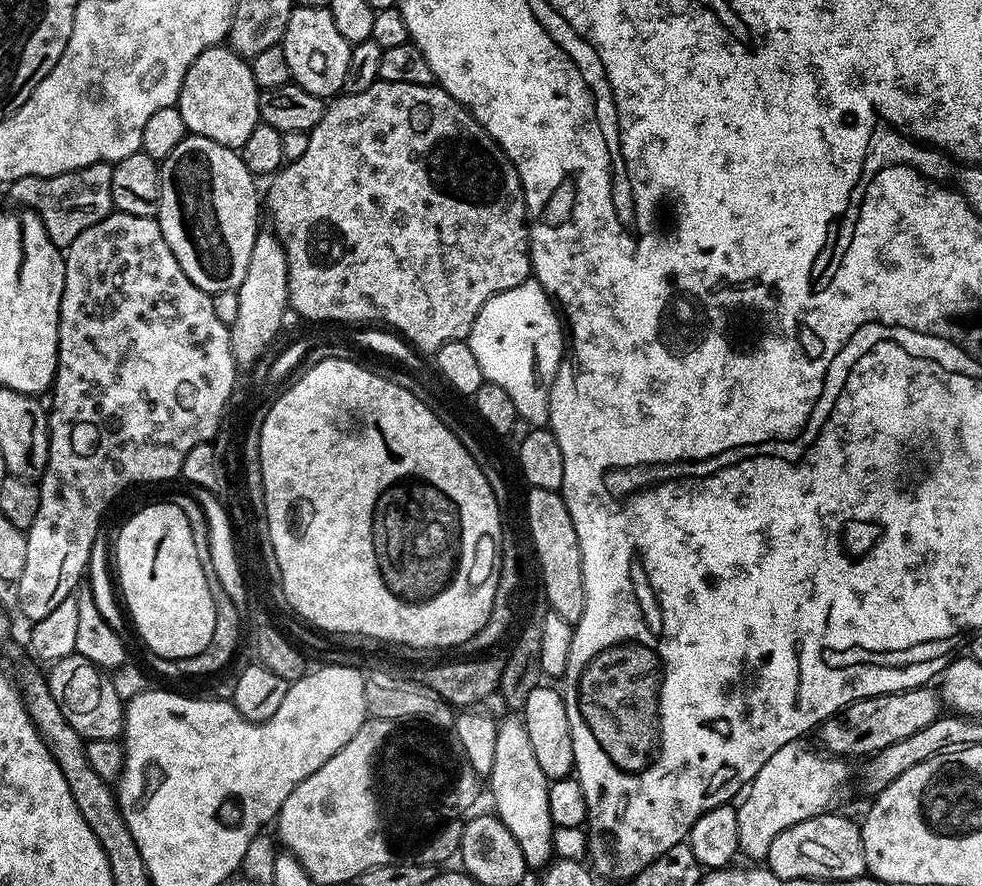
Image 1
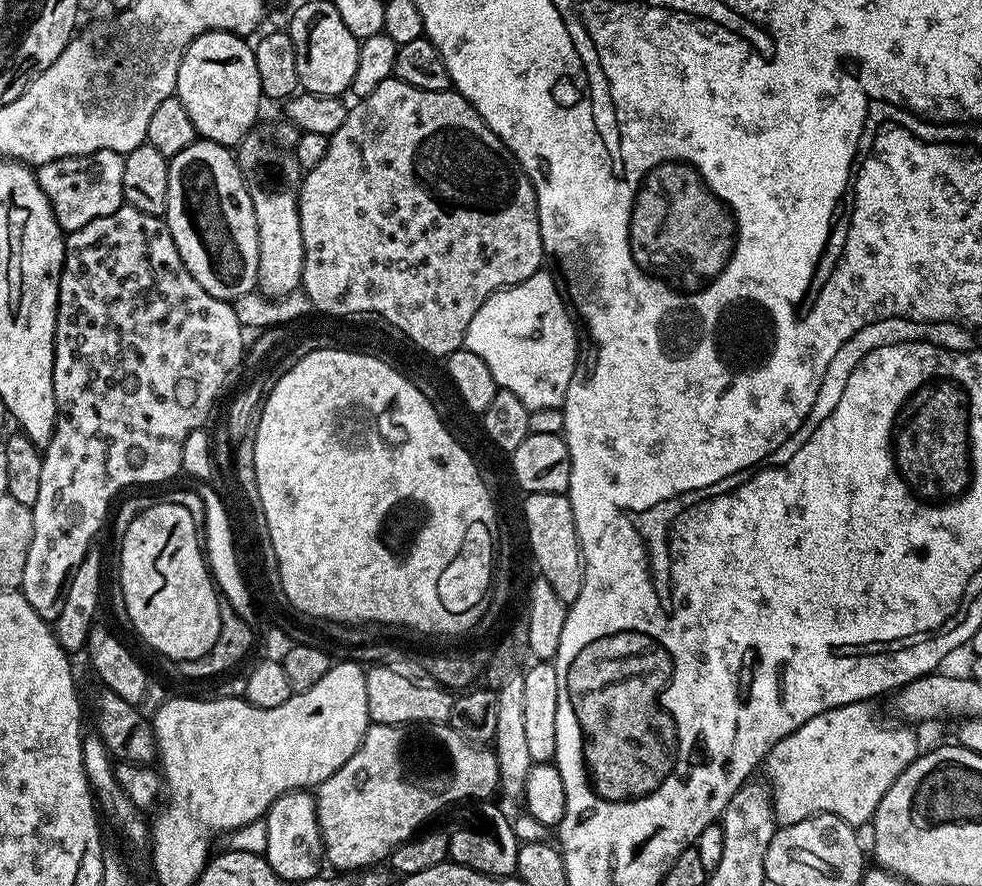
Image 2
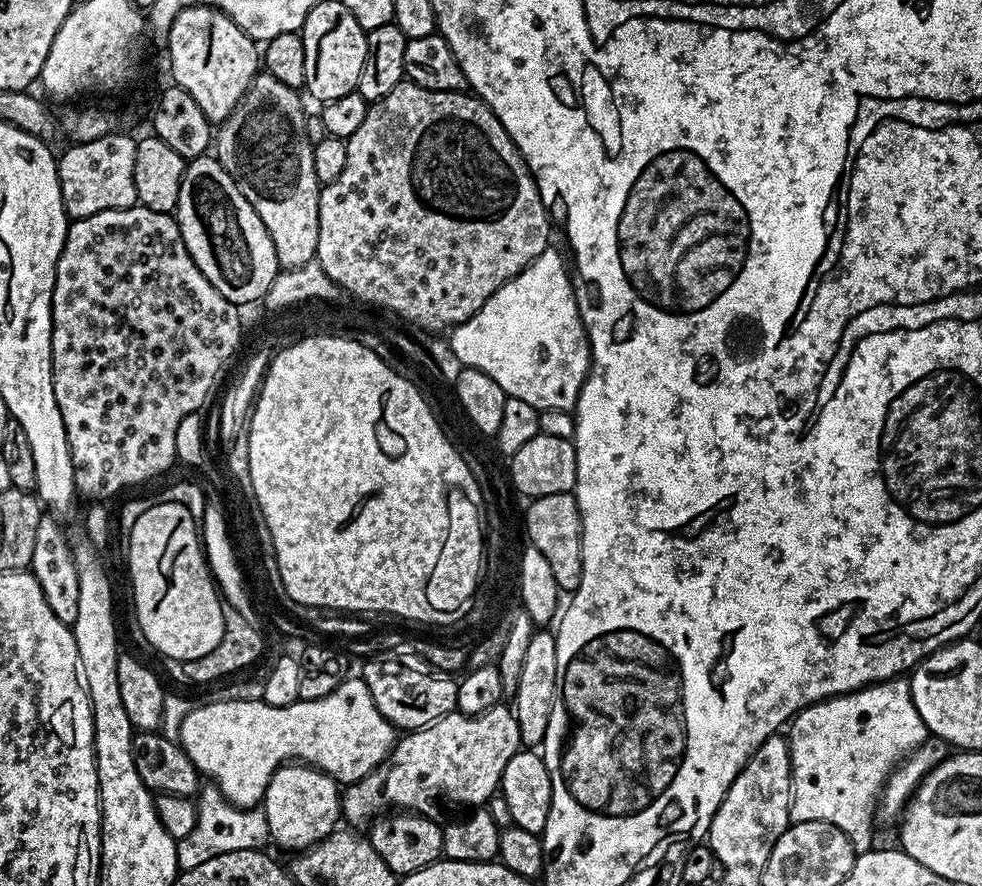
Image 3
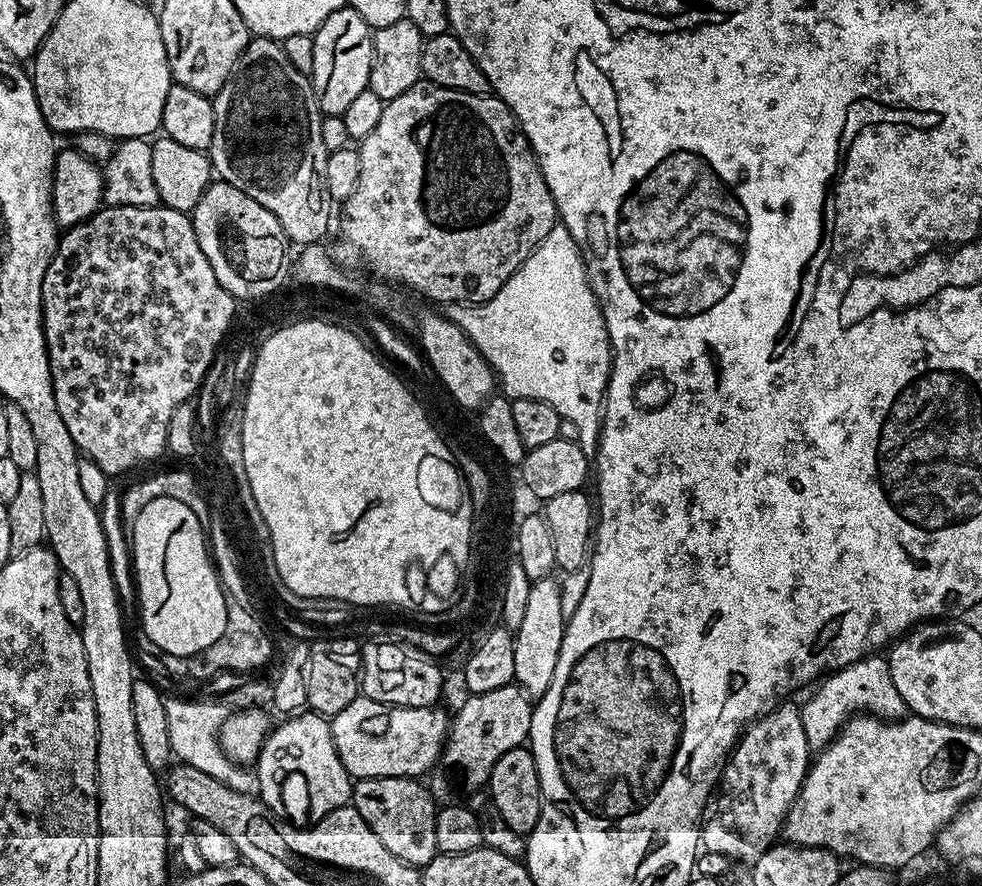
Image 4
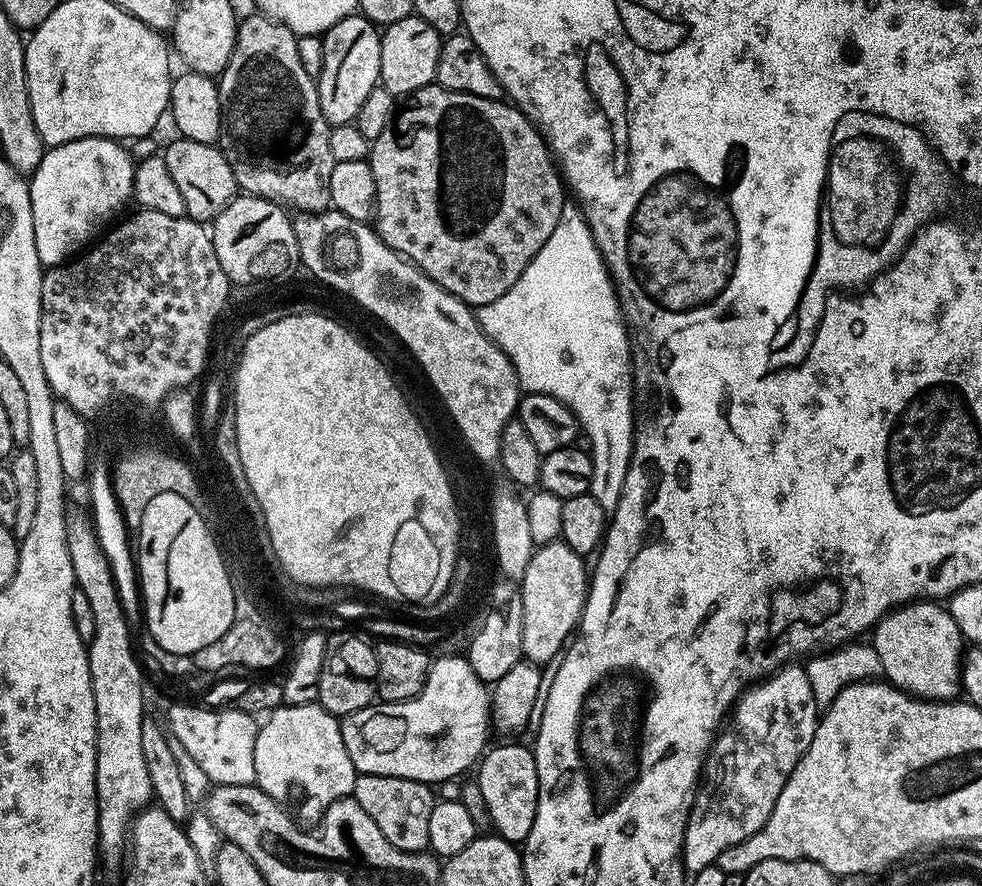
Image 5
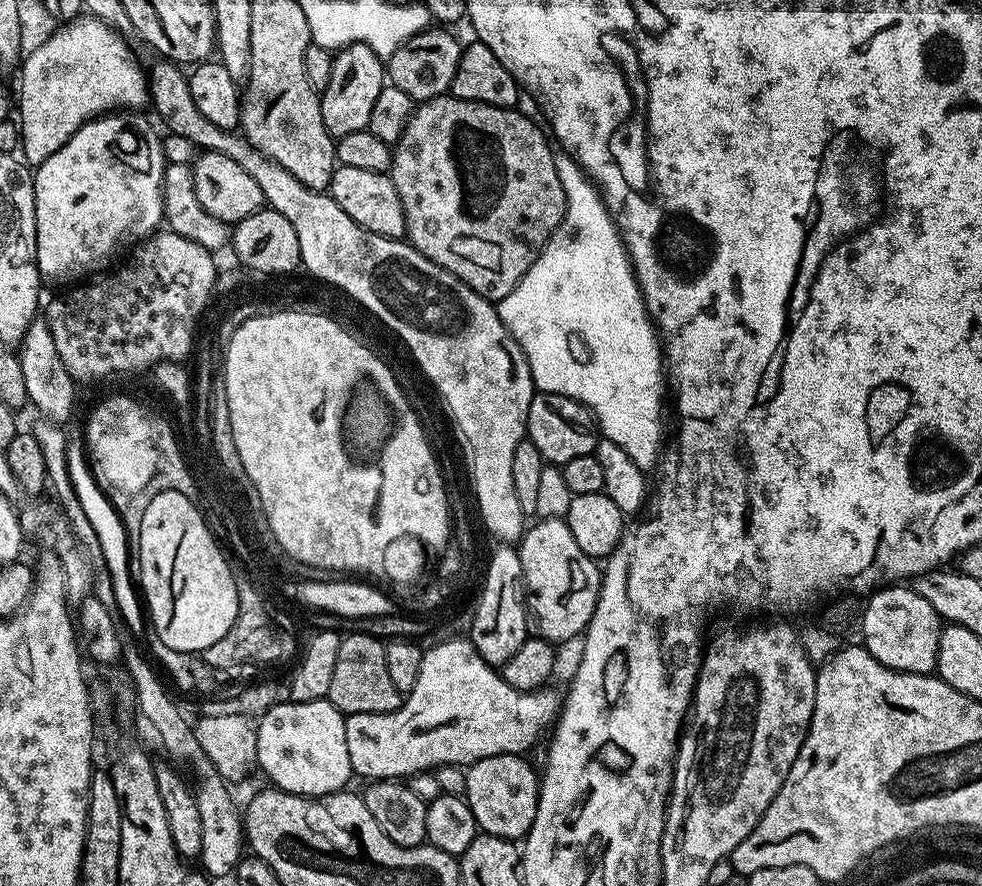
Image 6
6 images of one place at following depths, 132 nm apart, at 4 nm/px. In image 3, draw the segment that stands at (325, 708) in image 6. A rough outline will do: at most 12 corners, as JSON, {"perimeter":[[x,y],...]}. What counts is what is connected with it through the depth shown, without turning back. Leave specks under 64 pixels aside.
{"perimeter":[[283,765],[262,801],[271,843],[303,850],[337,831],[342,788]]}

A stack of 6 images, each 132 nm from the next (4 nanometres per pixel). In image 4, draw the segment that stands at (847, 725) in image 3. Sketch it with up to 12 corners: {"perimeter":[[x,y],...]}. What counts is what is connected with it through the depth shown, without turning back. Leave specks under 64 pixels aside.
{"perimeter":[[887,659],[839,668],[805,704],[802,730],[823,750],[857,714],[906,712]]}

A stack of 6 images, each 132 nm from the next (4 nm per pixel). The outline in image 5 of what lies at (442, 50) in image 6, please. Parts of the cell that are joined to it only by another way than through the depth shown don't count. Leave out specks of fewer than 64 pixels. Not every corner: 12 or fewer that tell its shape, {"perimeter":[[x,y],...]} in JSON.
{"perimeter":[[421,16],[380,33],[379,87],[397,98],[436,83],[444,45]]}

